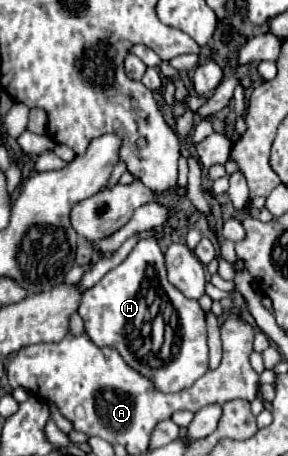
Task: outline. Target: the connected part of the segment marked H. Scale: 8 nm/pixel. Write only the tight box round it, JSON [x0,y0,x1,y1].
[78,239,208,393]

